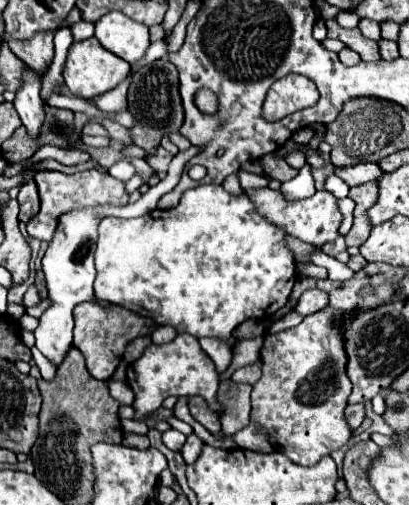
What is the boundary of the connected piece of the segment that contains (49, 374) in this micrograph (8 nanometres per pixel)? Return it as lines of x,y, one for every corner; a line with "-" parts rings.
35,346
31,348
31,352
33,352
33,360
35,360
35,364
39,366
39,370
41,370
41,376
43,376
43,380
47,380
47,382
51,382
53,378
55,378
55,374
57,374
57,366
51,362
51,360
47,360

